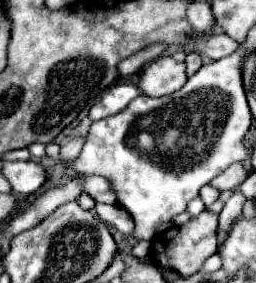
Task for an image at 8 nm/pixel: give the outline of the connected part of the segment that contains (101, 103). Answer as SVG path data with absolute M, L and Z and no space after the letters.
M112 84L102 92L96 104L90 108L90 118L92 120L102 120L108 116L114 116L122 112L134 96L138 96L140 90L134 84Z

